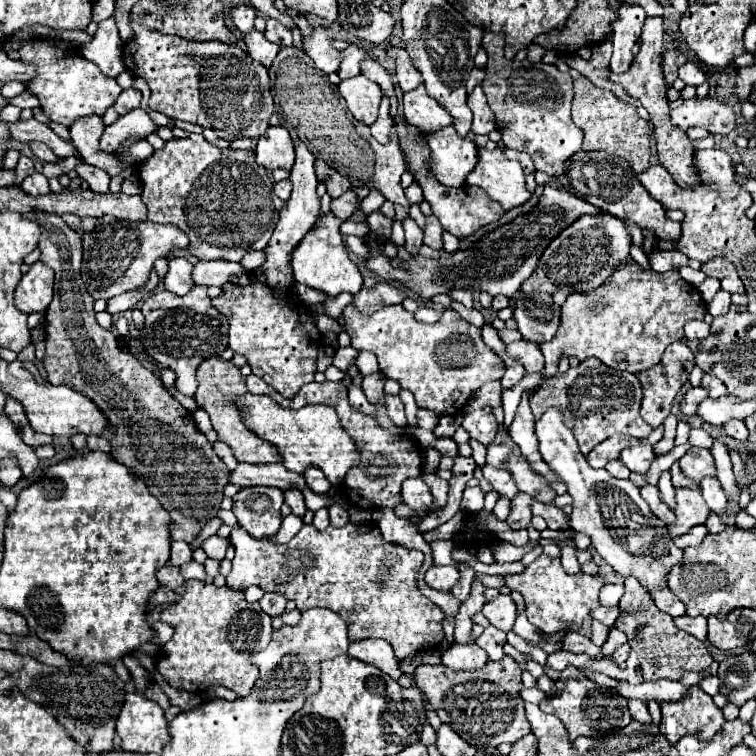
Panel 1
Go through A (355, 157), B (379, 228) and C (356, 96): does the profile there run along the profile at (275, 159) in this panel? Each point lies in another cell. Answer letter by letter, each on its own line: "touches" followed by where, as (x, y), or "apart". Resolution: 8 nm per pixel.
A: touches (287, 131)
B: apart
C: apart

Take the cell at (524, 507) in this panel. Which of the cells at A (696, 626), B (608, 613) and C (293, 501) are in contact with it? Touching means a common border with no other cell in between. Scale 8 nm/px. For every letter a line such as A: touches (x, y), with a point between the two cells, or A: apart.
A: apart
B: apart
C: apart

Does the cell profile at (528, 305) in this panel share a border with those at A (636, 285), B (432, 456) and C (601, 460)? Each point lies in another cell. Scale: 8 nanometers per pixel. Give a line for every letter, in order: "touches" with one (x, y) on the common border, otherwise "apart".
A: touches (557, 328)
B: apart
C: apart

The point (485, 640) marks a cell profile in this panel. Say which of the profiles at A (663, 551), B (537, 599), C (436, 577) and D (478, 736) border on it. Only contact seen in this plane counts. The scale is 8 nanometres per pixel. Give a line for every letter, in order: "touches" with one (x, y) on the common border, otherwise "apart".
A: apart
B: apart
C: apart
D: touches (498, 660)

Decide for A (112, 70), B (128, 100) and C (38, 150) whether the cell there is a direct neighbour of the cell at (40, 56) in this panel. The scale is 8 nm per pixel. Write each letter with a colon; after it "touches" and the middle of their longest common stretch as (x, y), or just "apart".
A: touches (93, 63)
B: touches (116, 97)
C: apart

